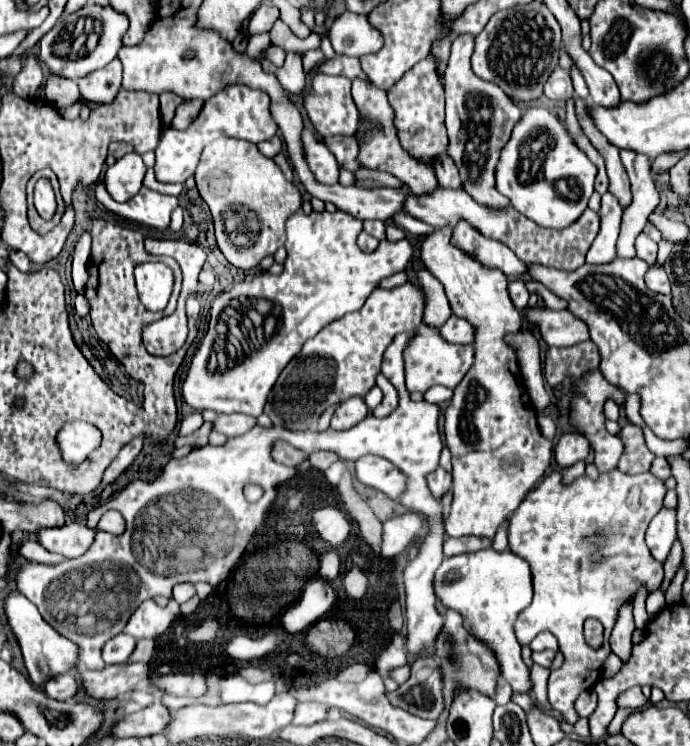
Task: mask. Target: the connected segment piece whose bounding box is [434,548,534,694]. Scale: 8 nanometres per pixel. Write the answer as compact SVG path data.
M490 548L490 550L480 550L474 554L458 554L458 556L444 558L442 566L436 572L434 588L436 588L436 596L442 600L442 604L446 608L452 608L462 614L466 630L494 650L494 654L500 662L500 668L502 668L502 678L512 686L512 690L520 692L520 694L530 694L534 688L534 682L530 680L530 670L520 656L520 644L514 634L514 620L516 620L518 612L522 612L532 600L530 564L526 560L522 560L518 554L514 554L512 550L496 552Z

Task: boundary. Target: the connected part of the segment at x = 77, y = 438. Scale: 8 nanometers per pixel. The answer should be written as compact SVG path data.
M72 422L60 430L56 436L56 443L62 450L64 460L78 464L86 460L94 448L98 448L100 432L86 422Z

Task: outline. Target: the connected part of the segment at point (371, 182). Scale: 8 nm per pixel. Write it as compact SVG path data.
M360 170L356 174L358 178L358 186L360 188L376 188L376 186L392 186L398 188L402 182L386 172L378 172L378 170Z

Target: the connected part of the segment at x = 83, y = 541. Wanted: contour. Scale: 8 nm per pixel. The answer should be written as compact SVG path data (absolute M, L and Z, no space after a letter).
M70 522L62 528L40 530L38 542L50 552L58 552L66 558L78 558L92 546L94 530L80 522Z

